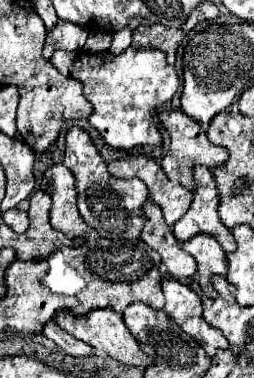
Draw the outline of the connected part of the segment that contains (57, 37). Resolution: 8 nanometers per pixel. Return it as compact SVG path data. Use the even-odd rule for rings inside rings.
M58 20L58 24L54 26L54 30L48 34L46 38L46 46L44 46L44 52L42 56L46 60L50 60L52 52L56 48L64 48L64 50L80 50L84 48L86 44L86 38L88 38L88 32L78 26L78 24L72 24L72 22L62 22Z

